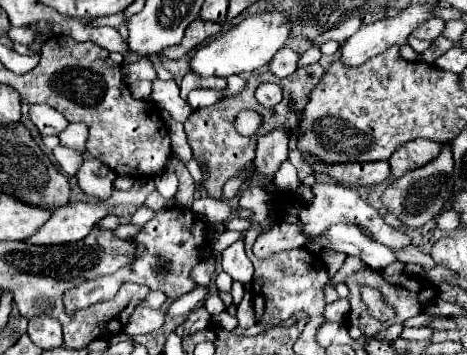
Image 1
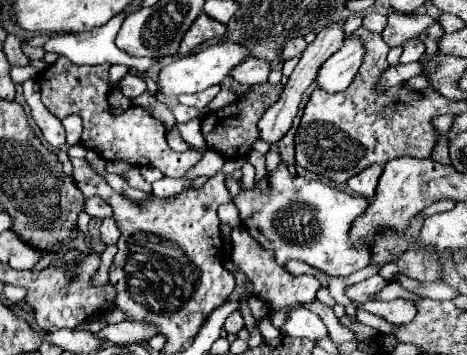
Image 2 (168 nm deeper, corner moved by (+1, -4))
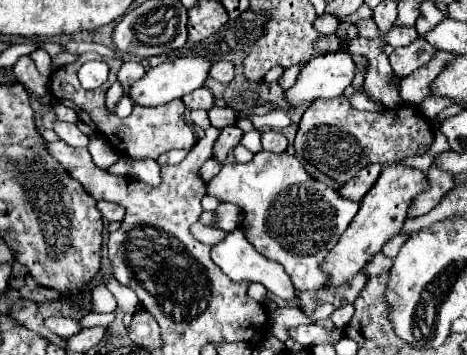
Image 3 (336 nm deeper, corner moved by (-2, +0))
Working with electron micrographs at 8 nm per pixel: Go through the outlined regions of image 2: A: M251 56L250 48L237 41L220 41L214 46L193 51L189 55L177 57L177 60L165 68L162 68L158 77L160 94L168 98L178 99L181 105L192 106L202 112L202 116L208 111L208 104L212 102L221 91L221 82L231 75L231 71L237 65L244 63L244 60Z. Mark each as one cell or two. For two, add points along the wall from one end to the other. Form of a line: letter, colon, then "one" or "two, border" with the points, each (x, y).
A: two, border (218, 85), (212, 85), (193, 93), (181, 93), (175, 98)

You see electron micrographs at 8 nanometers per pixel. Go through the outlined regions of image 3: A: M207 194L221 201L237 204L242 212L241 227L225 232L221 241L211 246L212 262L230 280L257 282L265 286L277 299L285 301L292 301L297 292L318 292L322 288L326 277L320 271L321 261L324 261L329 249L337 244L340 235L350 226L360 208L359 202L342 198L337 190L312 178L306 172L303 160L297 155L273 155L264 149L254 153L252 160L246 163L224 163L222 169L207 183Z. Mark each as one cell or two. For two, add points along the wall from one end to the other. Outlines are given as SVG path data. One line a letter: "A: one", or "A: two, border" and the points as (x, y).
A: two, border (241, 226), (247, 239), (258, 252), (274, 259), (283, 267), (292, 286), (297, 291)

